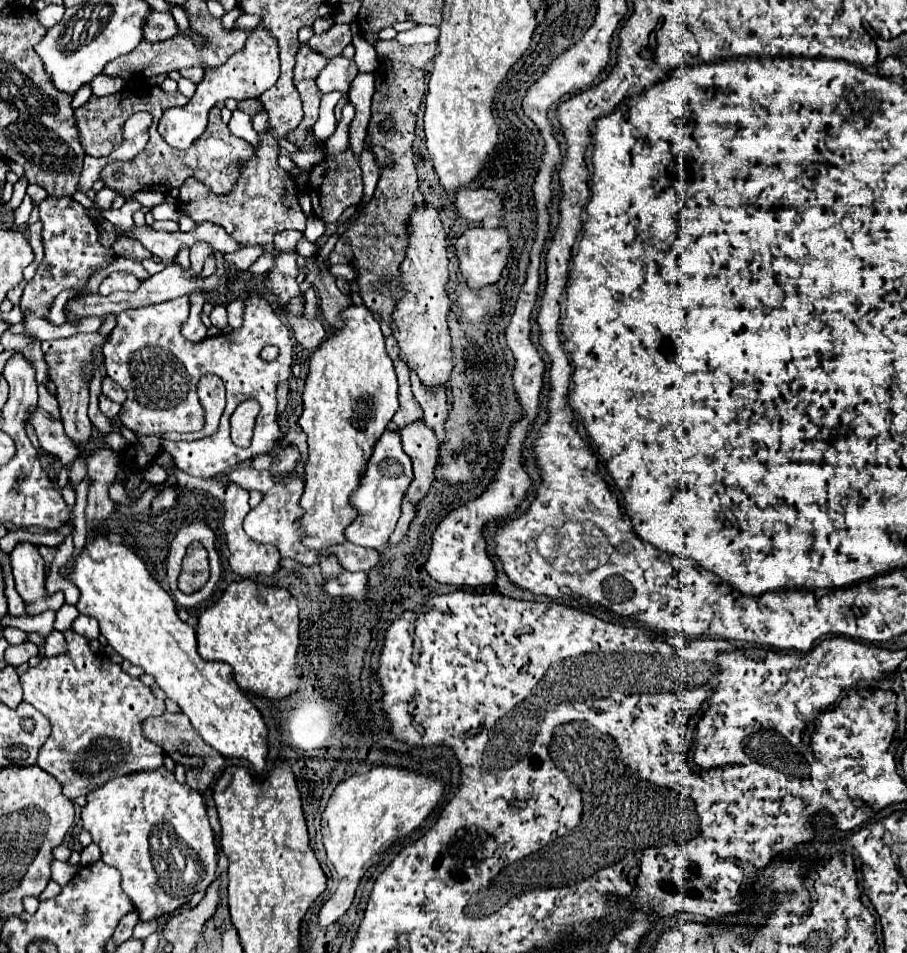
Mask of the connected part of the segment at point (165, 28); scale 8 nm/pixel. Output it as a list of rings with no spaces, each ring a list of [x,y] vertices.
[[[154,11],[150,15],[150,21],[146,23],[144,39],[146,41],[168,41],[170,37],[176,37],[178,33],[180,31],[178,31],[178,25],[176,25],[172,13]]]

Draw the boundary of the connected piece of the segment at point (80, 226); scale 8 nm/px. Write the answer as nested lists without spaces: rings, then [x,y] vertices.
[[[46,197],[38,205],[38,209],[42,221],[44,261],[40,263],[36,275],[28,281],[20,297],[20,311],[24,317],[46,317],[56,295],[62,291],[74,289],[76,297],[86,295],[90,277],[116,259],[114,249],[100,243],[96,221],[88,215],[88,209],[76,203],[72,197]]]

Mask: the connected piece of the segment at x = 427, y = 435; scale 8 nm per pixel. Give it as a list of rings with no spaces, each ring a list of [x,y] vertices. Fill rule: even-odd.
[[[412,423],[400,429],[404,451],[414,465],[414,481],[406,491],[406,499],[416,507],[434,483],[434,469],[438,463],[438,439],[424,423]]]

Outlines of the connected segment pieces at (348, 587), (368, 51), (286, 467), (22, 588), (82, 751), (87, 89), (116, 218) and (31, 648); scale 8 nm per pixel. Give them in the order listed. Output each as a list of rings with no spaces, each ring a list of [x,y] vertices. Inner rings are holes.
[[[344,571],[338,579],[330,579],[324,583],[324,591],[328,591],[334,597],[348,597],[354,601],[364,601],[368,595],[368,575],[366,573],[350,573]]]
[[[354,35],[352,45],[356,47],[356,65],[360,71],[374,71],[376,69],[376,51],[374,47],[370,47],[360,35]]]
[[[178,297],[174,301],[164,301],[150,307],[128,309],[118,315],[118,323],[112,329],[110,343],[106,343],[104,347],[104,367],[108,377],[112,377],[128,395],[120,411],[122,425],[140,435],[164,433],[164,439],[176,437],[176,433],[166,431],[198,431],[192,433],[192,437],[198,441],[188,443],[163,440],[162,443],[163,449],[174,457],[176,467],[194,477],[208,479],[218,473],[228,473],[240,461],[252,459],[262,453],[276,453],[278,461],[270,471],[276,475],[288,475],[296,467],[296,463],[302,461],[302,455],[296,447],[280,447],[282,433],[276,423],[276,385],[290,377],[292,367],[294,343],[288,327],[280,321],[280,317],[274,313],[268,301],[250,297],[246,301],[242,329],[234,329],[220,337],[206,337],[200,343],[192,343],[182,335],[182,323],[186,323],[188,311],[188,297]],[[268,345],[274,345],[279,349],[278,357],[274,361],[264,361],[260,357],[260,351]],[[246,399],[256,399],[262,405],[262,411],[254,427],[252,445],[248,449],[240,449],[230,439],[230,415]]]
[[[20,541],[16,547],[10,551],[10,561],[12,561],[12,571],[14,571],[14,581],[16,581],[16,591],[24,599],[26,613],[28,615],[38,615],[46,609],[58,611],[64,605],[64,595],[54,593],[52,597],[46,595],[44,591],[44,561],[34,543]]]
[[[72,629],[64,633],[68,651],[58,657],[46,657],[40,661],[40,665],[30,667],[22,677],[22,689],[24,689],[24,701],[36,707],[52,725],[52,733],[48,741],[42,745],[38,753],[38,765],[50,775],[54,775],[64,789],[64,795],[70,799],[76,799],[80,795],[88,795],[92,789],[102,787],[106,781],[128,775],[144,769],[158,769],[164,765],[164,751],[162,747],[150,743],[142,735],[142,721],[152,715],[164,713],[164,701],[156,699],[150,687],[142,685],[140,679],[130,677],[122,671],[118,663],[112,662],[109,658],[90,650],[90,641]]]
[[[86,84],[82,86],[72,100],[71,103],[72,108],[76,110],[78,107],[81,107],[84,103],[88,101],[91,95],[92,95],[91,84]]]
[[[126,201],[120,209],[110,209],[110,211],[106,211],[104,217],[106,217],[110,223],[118,225],[120,229],[124,229],[124,231],[128,233],[128,231],[132,229],[132,225],[134,225],[132,215],[134,215],[138,209],[140,209],[140,203],[136,203],[136,201]]]
[[[22,643],[22,645],[10,645],[6,649],[6,655],[4,659],[12,665],[12,667],[18,667],[22,663],[28,663],[30,657],[38,655],[38,647],[34,643]]]

